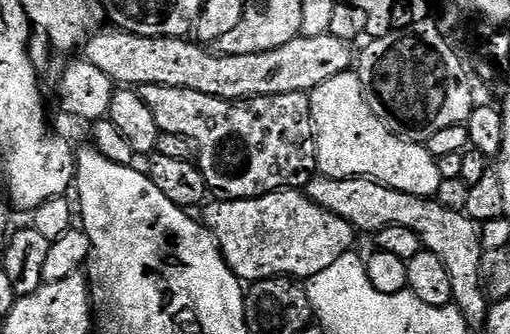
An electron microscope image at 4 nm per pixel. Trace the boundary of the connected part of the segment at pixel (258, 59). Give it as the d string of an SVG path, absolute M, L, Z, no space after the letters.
M105 25L102 31L94 30L85 39L84 49L83 59L122 88L167 85L175 89L195 89L195 93L207 93L207 97L234 101L300 91L308 93L323 85L323 81L331 81L331 77L350 70L355 63L354 48L330 34L319 37L300 34L287 41L287 45L279 45L279 49L271 49L267 53L222 55L189 37L143 37Z

